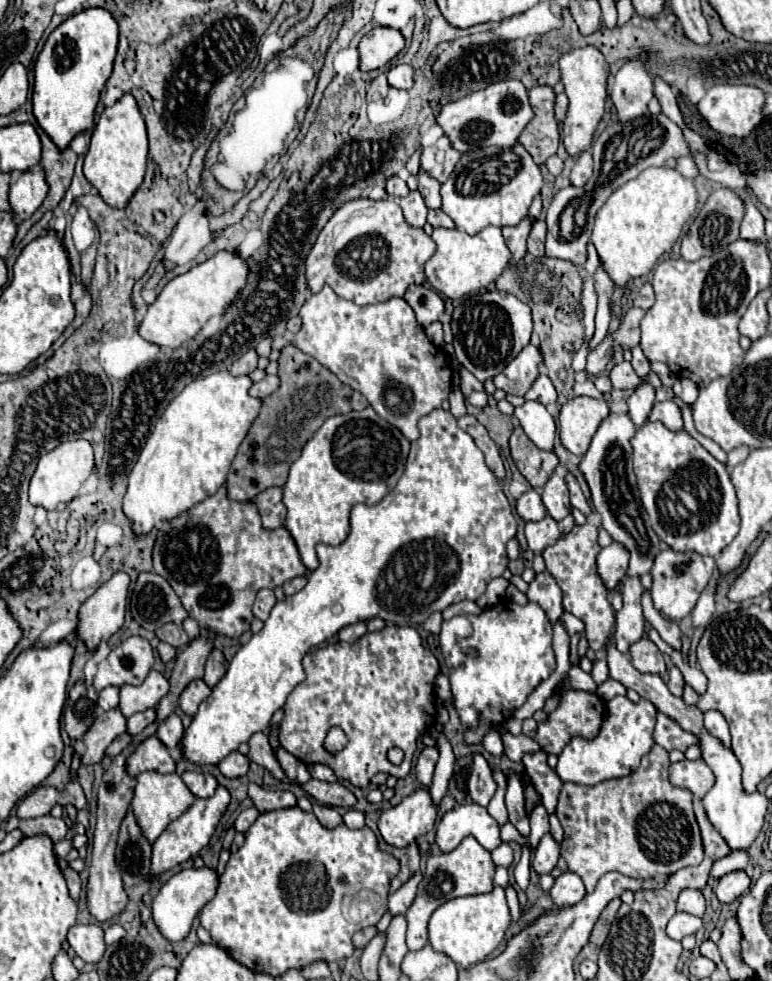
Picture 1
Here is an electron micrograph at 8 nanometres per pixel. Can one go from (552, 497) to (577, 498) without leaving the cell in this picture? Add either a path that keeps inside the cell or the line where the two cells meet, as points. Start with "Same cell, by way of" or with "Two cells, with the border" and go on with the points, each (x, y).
Two cells, with the border (564, 474), (564, 477), (566, 478), (569, 487), (572, 509)

